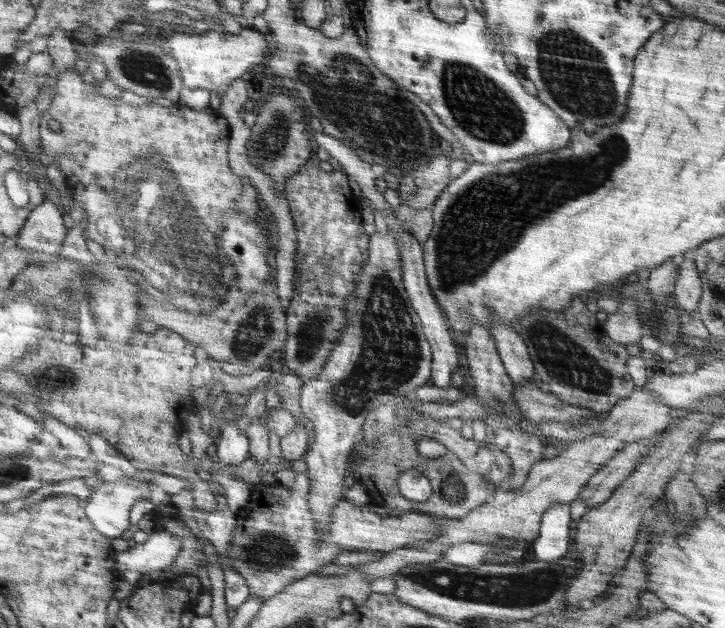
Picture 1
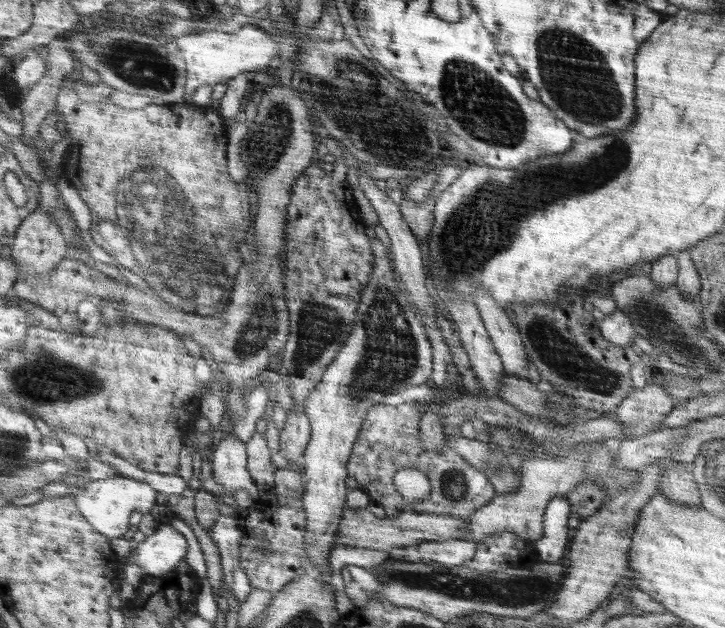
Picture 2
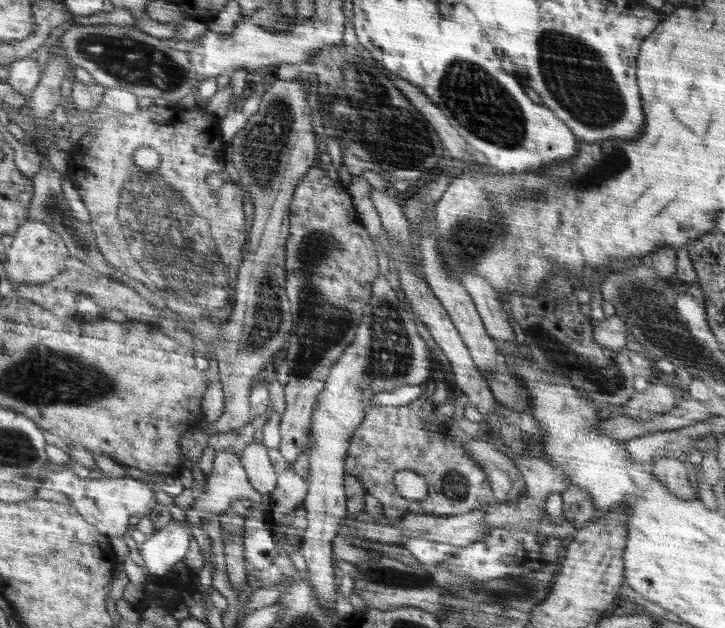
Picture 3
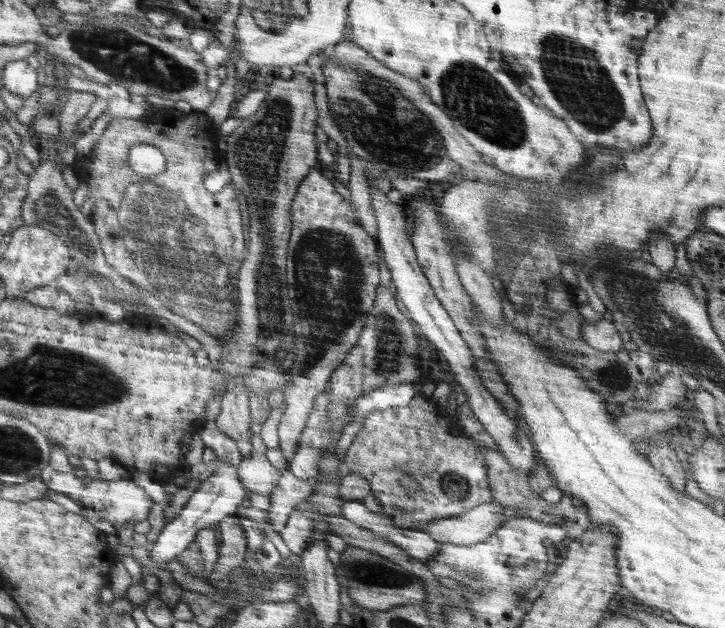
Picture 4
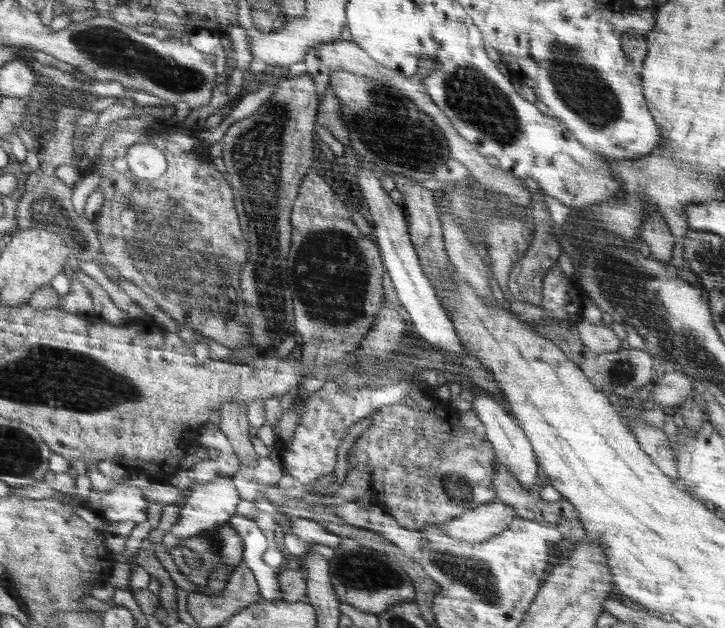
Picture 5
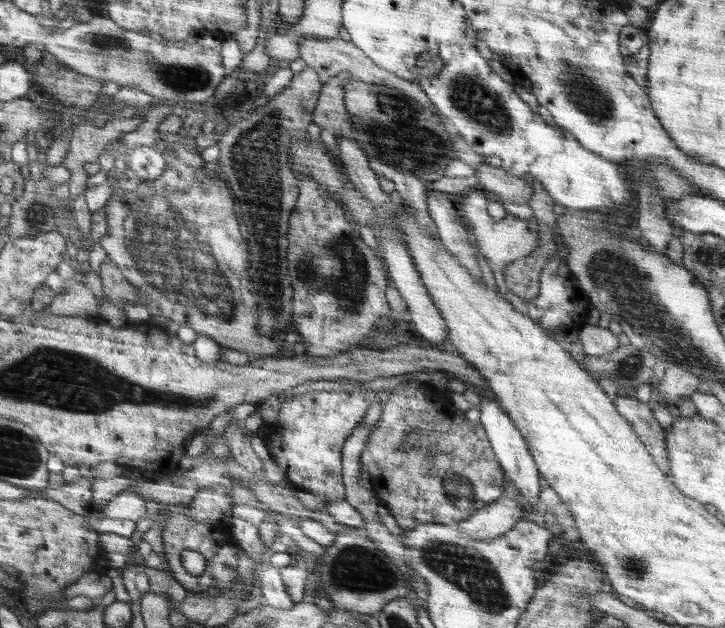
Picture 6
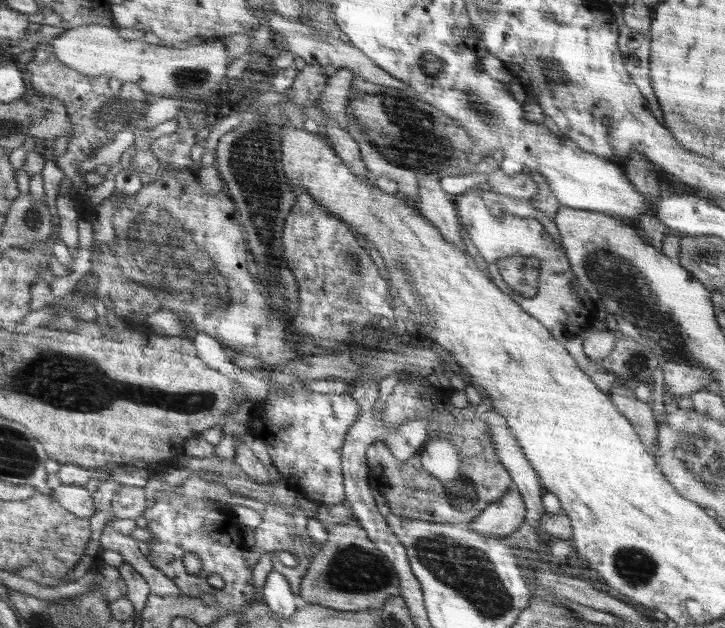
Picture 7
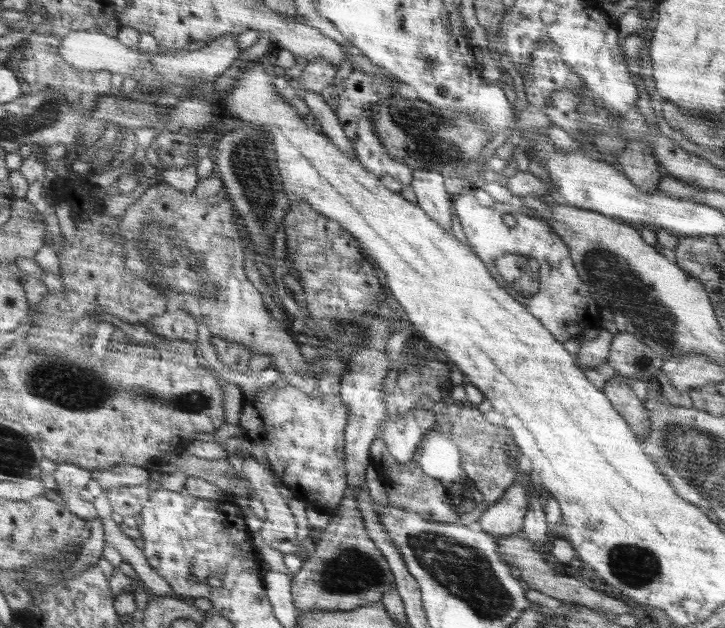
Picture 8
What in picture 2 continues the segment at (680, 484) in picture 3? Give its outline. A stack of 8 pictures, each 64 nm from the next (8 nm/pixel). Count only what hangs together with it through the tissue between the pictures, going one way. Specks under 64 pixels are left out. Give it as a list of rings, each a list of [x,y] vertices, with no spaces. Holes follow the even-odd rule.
[[[672,465],[661,472],[659,490],[667,496],[667,499],[675,500],[678,504],[702,507],[694,477],[683,465]]]

